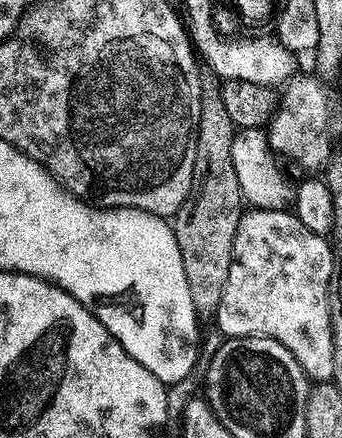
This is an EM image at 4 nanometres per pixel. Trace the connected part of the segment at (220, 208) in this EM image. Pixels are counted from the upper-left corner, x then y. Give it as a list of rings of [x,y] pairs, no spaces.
[[[206,75],[201,81],[201,117],[191,190],[187,190],[183,206],[179,206],[171,220],[179,258],[183,258],[183,274],[187,274],[187,286],[191,290],[191,302],[202,325],[211,324],[216,319],[223,286],[227,282],[227,270],[231,266],[235,234],[243,215],[243,197],[233,165],[234,139],[235,129],[231,118],[227,118],[227,110],[223,110],[218,77]]]

